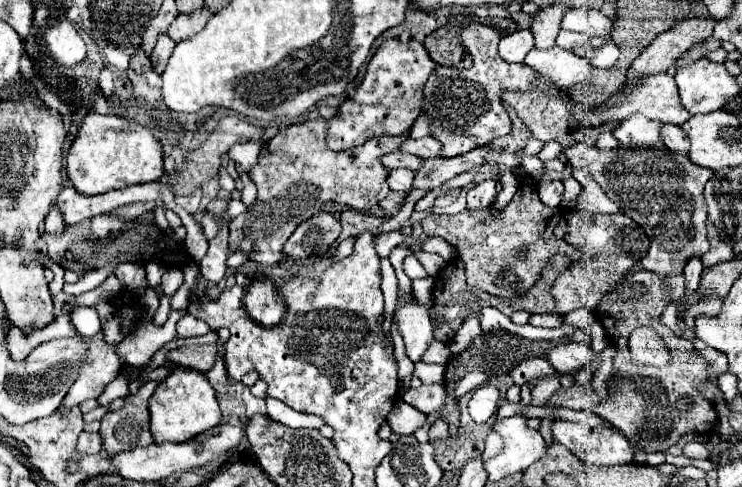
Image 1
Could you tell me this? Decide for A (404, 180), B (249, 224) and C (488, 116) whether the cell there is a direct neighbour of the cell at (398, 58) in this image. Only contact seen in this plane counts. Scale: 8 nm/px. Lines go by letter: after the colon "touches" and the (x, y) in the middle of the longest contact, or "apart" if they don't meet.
A: apart
B: touches (357, 145)
C: touches (423, 88)

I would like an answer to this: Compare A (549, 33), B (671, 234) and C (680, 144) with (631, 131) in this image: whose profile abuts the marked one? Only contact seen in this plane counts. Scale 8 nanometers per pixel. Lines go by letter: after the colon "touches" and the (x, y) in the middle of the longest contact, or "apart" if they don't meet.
A: apart
B: touches (639, 147)
C: touches (660, 134)

